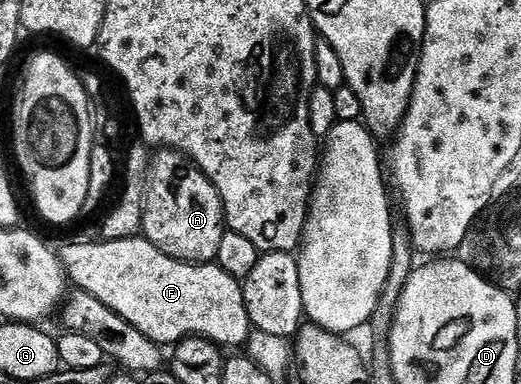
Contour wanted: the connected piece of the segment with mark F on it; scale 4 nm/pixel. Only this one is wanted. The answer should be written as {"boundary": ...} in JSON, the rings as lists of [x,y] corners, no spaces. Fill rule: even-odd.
{"boundary":[[[143,235],[117,241],[95,240],[80,241],[77,245],[68,245],[64,250],[59,250],[58,256],[64,264],[67,280],[71,284],[73,281],[76,284],[73,286],[79,292],[94,295],[98,303],[106,303],[110,311],[122,315],[126,323],[138,327],[142,335],[146,335],[157,345],[172,347],[177,341],[193,335],[207,337],[221,347],[240,345],[247,339],[250,322],[244,302],[243,284],[230,276],[219,263],[179,261],[154,247],[154,243],[150,243]]]}

